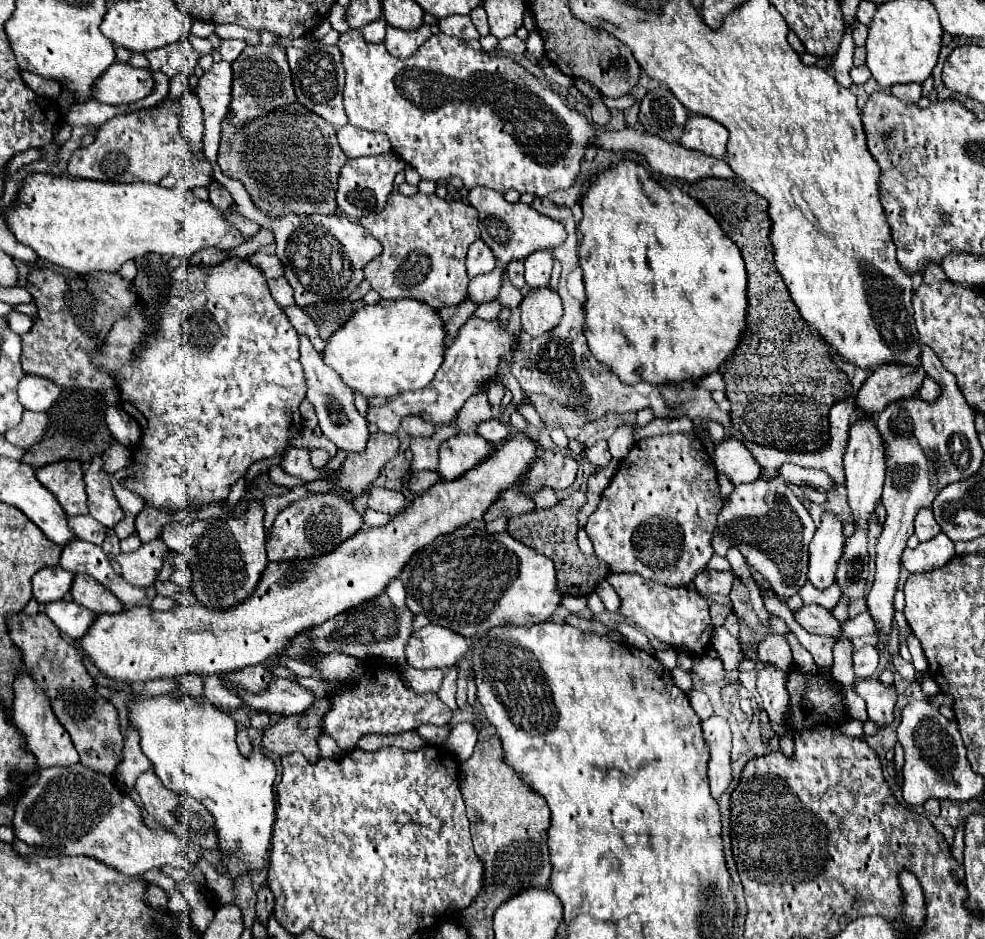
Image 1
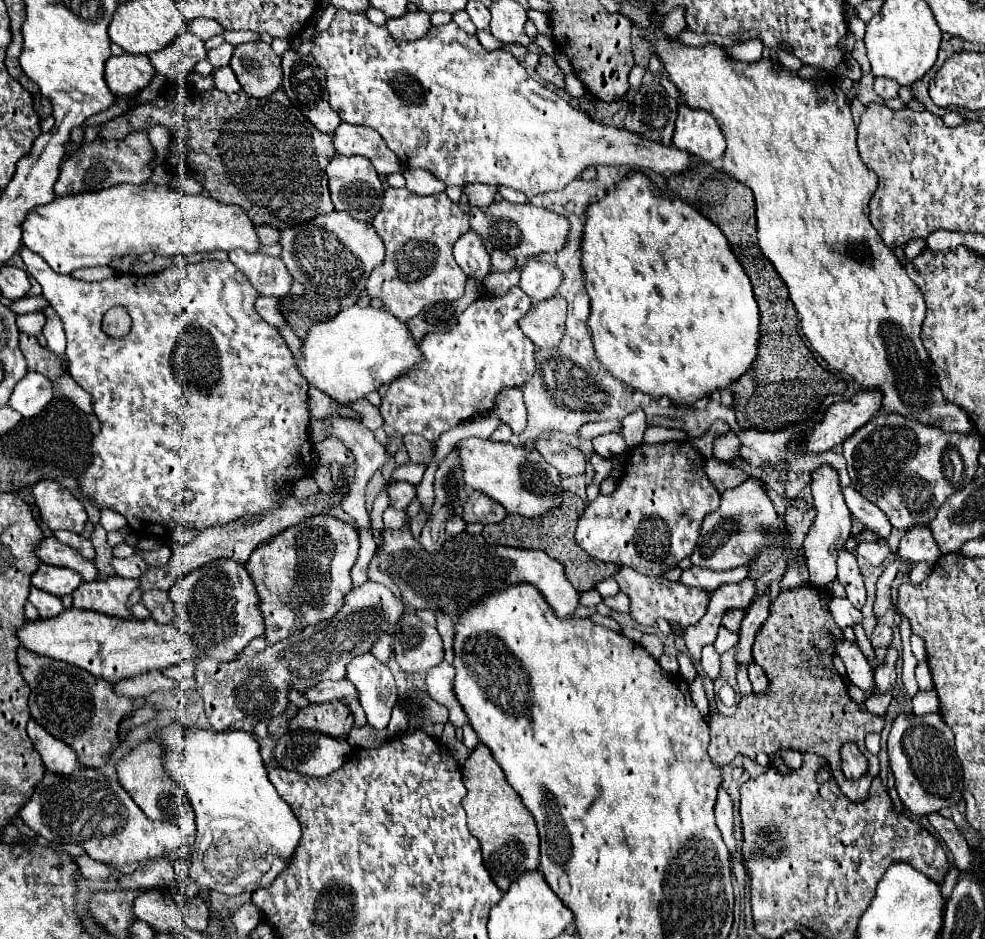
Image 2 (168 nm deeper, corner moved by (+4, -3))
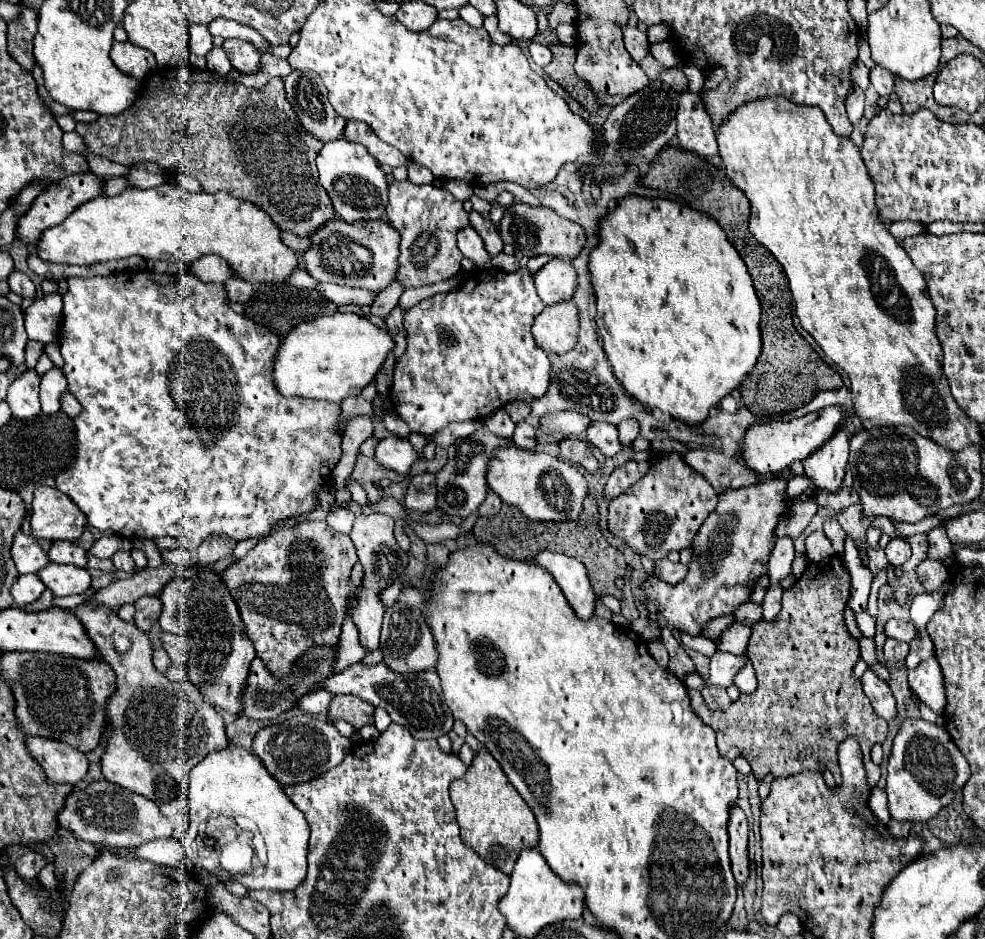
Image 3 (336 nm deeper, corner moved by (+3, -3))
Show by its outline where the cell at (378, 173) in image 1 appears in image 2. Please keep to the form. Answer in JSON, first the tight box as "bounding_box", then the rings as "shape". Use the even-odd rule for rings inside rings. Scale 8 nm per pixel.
{"bounding_box":[327,155,383,221],"shape":[[[335,155],[327,165],[327,177],[329,177],[329,191],[331,191],[335,211],[349,213],[357,221],[371,221],[375,213],[379,213],[383,203],[383,185],[379,173],[371,165],[371,161],[367,161],[367,157]]]}

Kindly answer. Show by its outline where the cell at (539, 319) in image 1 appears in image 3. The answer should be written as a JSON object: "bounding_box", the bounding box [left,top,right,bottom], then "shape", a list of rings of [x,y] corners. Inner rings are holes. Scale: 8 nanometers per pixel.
{"bounding_box":[532,301,578,355],"shape":[[[562,301],[546,307],[534,321],[532,333],[540,347],[550,355],[562,355],[576,345],[578,337],[578,309],[574,301]]]}

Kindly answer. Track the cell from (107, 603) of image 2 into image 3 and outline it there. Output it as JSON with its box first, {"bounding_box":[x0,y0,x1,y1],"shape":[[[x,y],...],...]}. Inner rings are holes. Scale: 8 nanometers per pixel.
{"bounding_box":[74,605,228,819],"shape":[[[80,605],[74,615],[94,641],[102,661],[116,673],[116,691],[106,705],[110,737],[100,759],[104,779],[152,799],[170,819],[186,815],[190,769],[210,751],[228,747],[224,719],[204,703],[196,685],[172,683],[152,665],[150,639],[134,623],[120,621],[112,609],[102,605]]]}

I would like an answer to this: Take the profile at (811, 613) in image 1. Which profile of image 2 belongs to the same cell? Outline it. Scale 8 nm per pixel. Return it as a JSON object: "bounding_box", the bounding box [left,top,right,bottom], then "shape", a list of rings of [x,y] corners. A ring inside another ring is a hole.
{"bounding_box":[833,637,873,695],"shape":[[[833,637],[833,647],[847,667],[847,677],[869,695],[873,691],[873,669],[857,643]]]}

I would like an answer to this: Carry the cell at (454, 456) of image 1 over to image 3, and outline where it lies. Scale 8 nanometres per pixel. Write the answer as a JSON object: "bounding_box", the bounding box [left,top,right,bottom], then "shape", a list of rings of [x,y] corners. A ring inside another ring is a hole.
{"bounding_box":[488,447,588,521],"shape":[[[518,447],[498,449],[494,453],[488,469],[488,487],[532,521],[574,521],[582,513],[582,501],[588,495],[586,477],[578,467],[548,453]]]}

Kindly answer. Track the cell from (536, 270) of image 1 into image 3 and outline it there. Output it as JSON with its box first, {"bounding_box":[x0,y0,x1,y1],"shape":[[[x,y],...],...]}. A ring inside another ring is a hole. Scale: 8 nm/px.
{"bounding_box":[534,259,578,305],"shape":[[[550,259],[536,275],[534,275],[538,297],[546,305],[554,305],[560,301],[570,301],[572,293],[578,285],[578,273],[566,259]]]}

